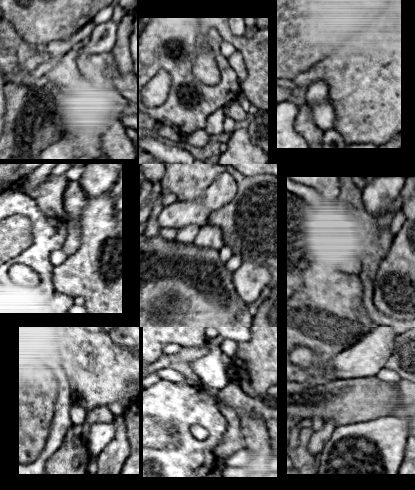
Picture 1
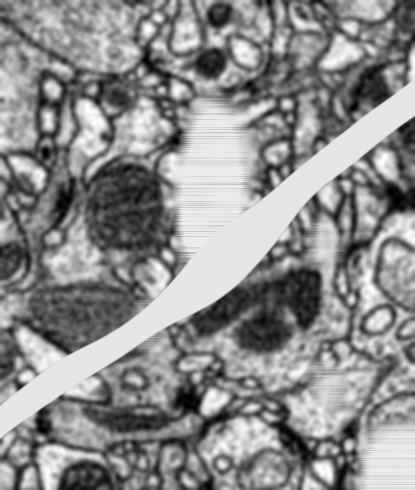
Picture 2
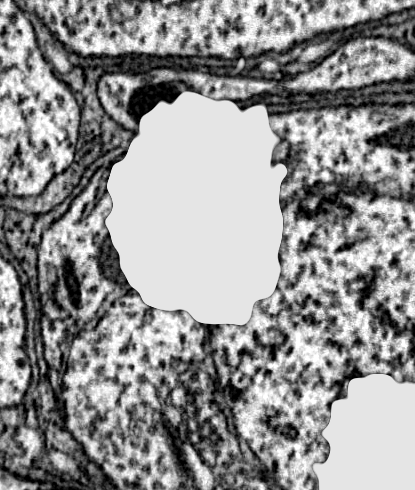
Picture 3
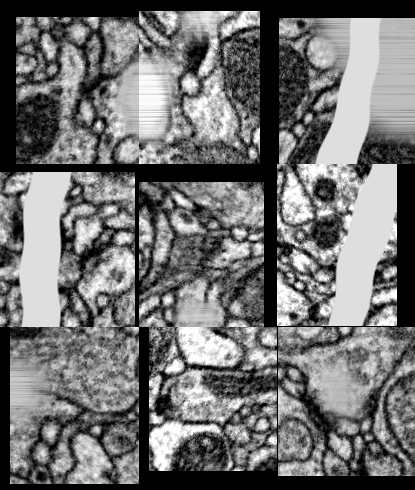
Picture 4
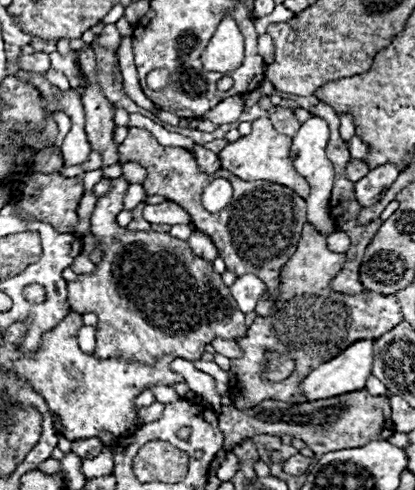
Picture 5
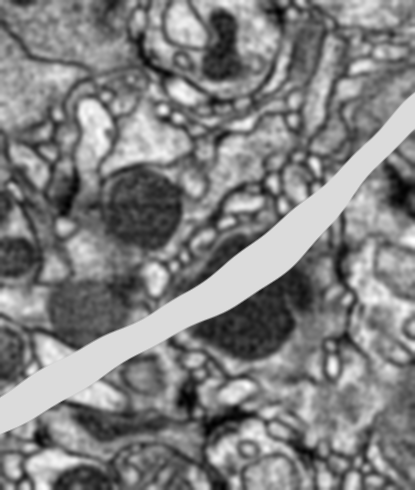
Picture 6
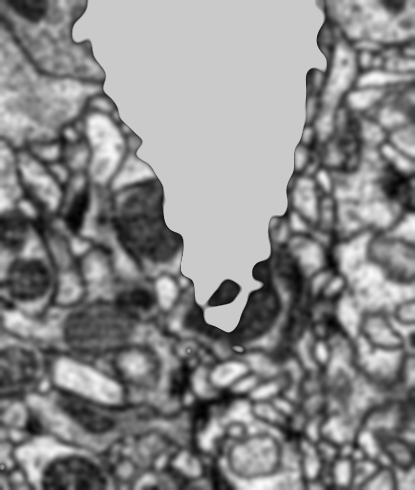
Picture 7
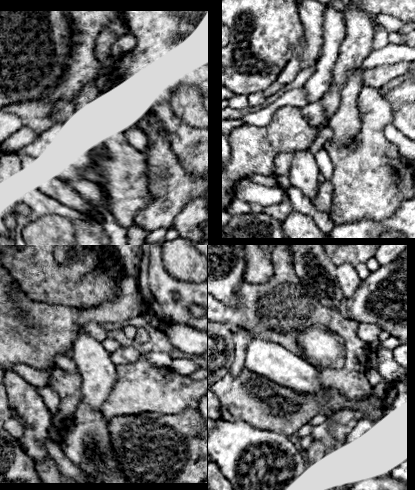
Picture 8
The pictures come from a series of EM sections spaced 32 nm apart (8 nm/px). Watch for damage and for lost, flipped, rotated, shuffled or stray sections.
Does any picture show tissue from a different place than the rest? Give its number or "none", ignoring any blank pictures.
3

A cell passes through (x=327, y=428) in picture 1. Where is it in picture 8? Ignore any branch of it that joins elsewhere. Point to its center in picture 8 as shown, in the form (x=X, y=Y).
(x=316, y=454)

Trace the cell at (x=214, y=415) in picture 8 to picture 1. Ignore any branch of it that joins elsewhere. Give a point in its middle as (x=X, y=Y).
(x=409, y=393)

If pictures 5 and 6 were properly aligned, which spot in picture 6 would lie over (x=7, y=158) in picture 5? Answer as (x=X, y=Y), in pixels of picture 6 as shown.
(x=412, y=162)

